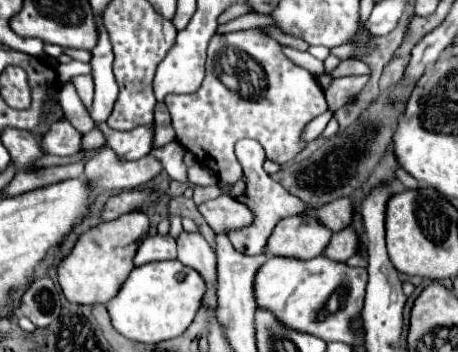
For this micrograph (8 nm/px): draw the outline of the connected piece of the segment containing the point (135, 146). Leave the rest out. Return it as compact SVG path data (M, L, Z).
M106 122L97 125L97 128L106 135L106 145L125 161L138 160L152 149L154 139L154 125L136 127L132 131L116 131L110 129Z

